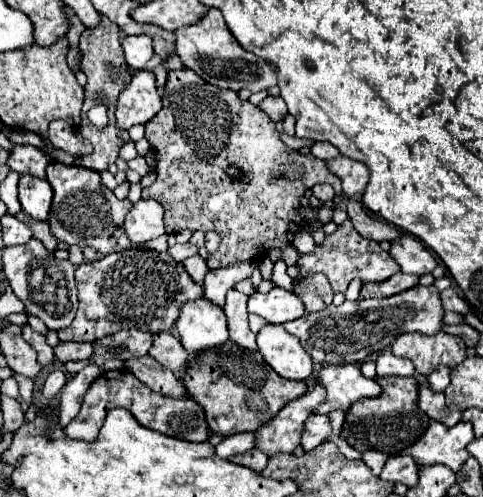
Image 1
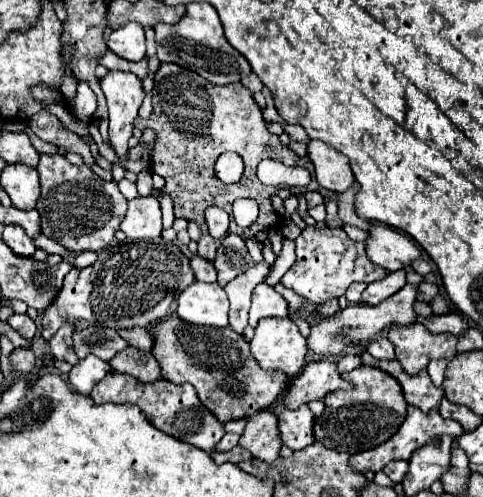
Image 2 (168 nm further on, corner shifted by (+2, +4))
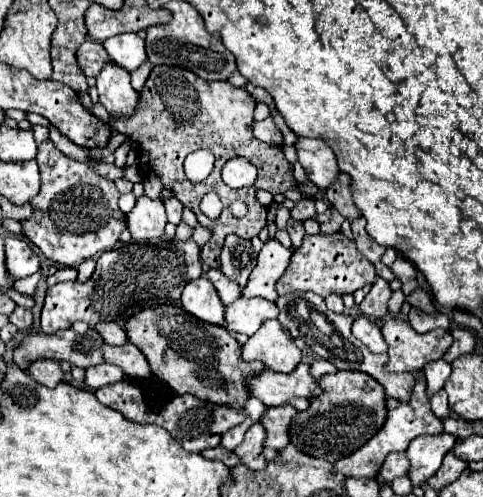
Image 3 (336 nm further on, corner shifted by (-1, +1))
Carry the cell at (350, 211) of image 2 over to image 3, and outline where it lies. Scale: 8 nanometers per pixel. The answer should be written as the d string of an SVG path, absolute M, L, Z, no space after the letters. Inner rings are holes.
M338 174L336 182L326 188L326 200L346 218L354 220L356 218L356 204L352 198L350 190L350 176L348 174Z

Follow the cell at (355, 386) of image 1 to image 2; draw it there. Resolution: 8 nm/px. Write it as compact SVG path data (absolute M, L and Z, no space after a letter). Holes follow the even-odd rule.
M311 361L305 365L299 377L293 377L285 395L285 407L297 409L315 399L325 399L331 391L351 389L353 383L343 379L335 361Z

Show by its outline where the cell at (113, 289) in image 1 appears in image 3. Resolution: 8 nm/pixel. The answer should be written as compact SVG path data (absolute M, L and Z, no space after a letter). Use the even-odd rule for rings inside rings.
M162 238L154 242L120 246L98 258L96 272L88 282L60 282L48 288L42 308L42 330L46 334L54 334L58 330L66 330L76 320L86 322L90 328L98 322L124 324L128 316L142 308L180 300L182 286L200 278L200 274L200 248L192 238L186 242Z

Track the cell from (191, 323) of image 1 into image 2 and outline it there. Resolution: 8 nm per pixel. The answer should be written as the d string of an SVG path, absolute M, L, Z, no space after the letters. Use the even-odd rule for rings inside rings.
M195 281L179 295L177 315L191 325L213 325L227 327L229 301L225 289L217 283Z

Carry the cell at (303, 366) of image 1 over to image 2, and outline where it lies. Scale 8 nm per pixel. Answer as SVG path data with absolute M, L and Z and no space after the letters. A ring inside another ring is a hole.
M267 317L261 319L261 323L255 327L255 335L251 339L251 355L257 359L257 363L263 369L273 369L273 371L283 371L289 377L295 377L303 371L305 367L305 337L299 333L297 325L289 317Z

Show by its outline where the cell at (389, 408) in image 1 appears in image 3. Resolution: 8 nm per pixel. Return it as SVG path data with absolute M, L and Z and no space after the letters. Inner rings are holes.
M334 372L318 378L324 394L320 398L310 398L310 406L298 412L290 426L290 444L300 452L322 458L328 462L338 462L340 458L352 454L382 428L386 420L386 394L384 388L364 372Z

